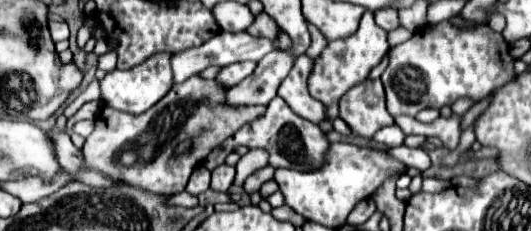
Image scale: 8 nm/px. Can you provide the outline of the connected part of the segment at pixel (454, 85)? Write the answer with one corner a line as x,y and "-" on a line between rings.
448,21
434,25
432,31
418,31
406,43
390,47
388,67
382,73
386,105
392,117
416,117
424,107
452,105
460,97
484,99
496,87
508,83
514,75
514,59
508,55
508,43
488,25
476,29
456,29

